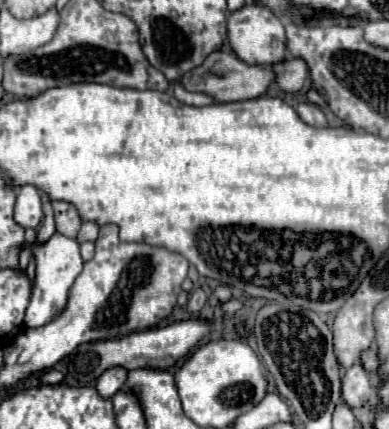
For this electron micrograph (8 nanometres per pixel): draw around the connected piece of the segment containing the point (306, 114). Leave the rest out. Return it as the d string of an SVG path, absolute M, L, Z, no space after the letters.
M300 103L300 105L296 107L296 111L298 111L300 119L302 119L304 123L308 123L308 125L314 125L314 127L326 127L326 125L328 125L328 123L326 123L326 117L324 117L324 113L318 109L318 105Z

